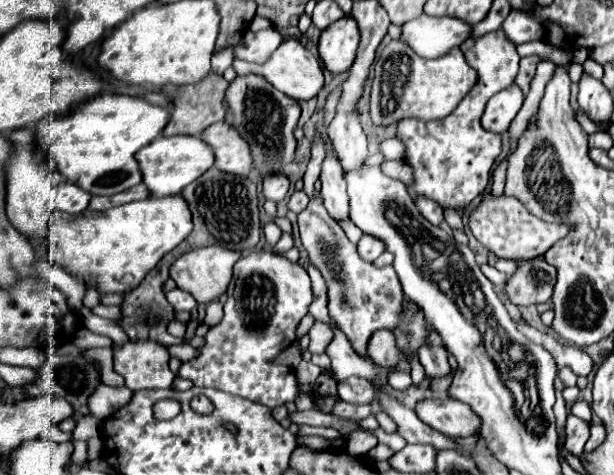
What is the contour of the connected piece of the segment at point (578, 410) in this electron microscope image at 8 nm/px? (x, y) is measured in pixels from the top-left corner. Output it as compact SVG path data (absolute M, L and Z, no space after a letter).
M584 400L576 401L571 408L571 413L586 422L592 419L591 406Z

